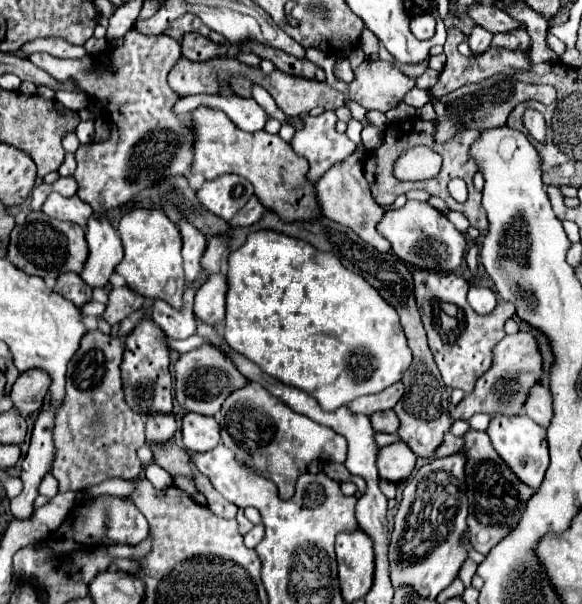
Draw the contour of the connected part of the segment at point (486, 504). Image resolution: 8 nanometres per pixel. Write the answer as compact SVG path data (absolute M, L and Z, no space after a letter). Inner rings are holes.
M468 430L464 434L464 448L460 450L466 458L466 486L468 486L468 528L470 528L470 546L480 554L488 554L514 526L518 526L528 498L536 492L532 486L524 486L520 478L514 478L512 470L498 458L488 432Z

